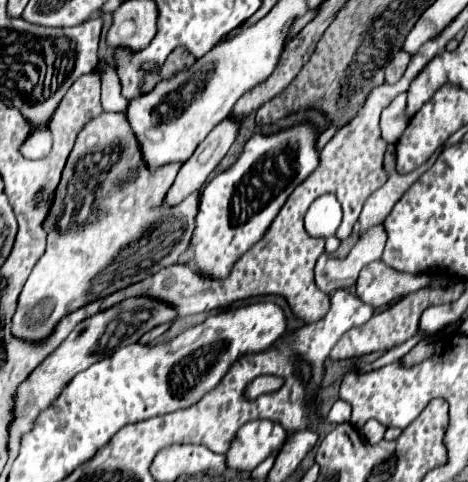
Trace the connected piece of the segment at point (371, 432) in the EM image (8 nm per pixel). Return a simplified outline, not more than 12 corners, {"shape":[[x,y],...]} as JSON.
{"shape":[[367,420],[359,432],[367,444],[377,444],[385,434],[385,426]]}

